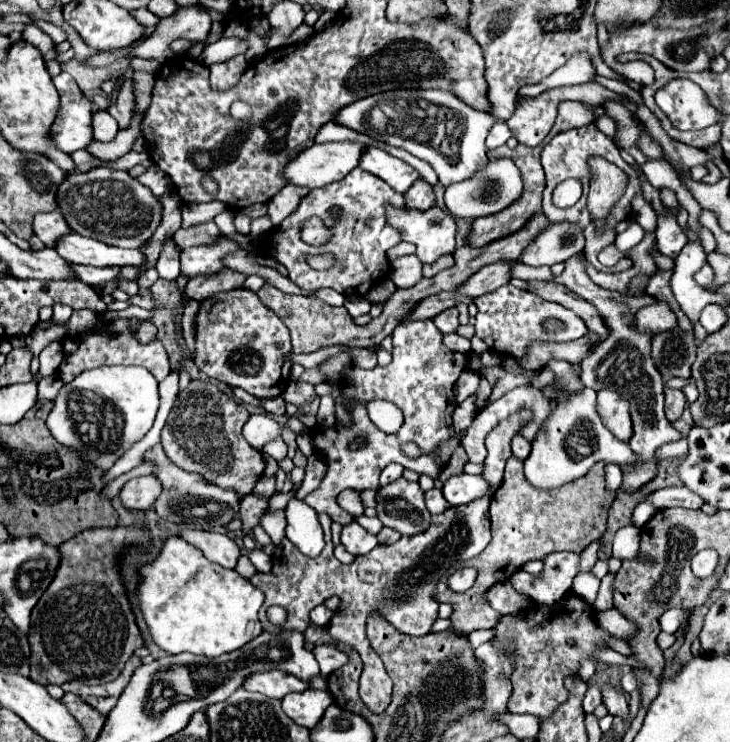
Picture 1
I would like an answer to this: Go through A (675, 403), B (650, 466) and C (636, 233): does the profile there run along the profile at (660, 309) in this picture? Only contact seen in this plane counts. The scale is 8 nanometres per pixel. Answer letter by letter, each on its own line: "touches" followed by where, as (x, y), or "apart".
A: apart
B: touches (634, 319)
C: apart

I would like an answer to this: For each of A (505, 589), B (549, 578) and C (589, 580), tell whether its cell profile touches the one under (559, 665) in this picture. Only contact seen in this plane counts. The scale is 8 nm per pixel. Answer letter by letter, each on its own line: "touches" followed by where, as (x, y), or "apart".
A: touches (519, 610)
B: touches (552, 603)
C: touches (582, 598)

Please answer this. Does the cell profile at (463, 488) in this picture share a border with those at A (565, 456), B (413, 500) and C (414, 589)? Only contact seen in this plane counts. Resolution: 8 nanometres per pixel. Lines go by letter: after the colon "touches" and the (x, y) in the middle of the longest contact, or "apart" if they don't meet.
A: apart
B: apart
C: touches (470, 502)

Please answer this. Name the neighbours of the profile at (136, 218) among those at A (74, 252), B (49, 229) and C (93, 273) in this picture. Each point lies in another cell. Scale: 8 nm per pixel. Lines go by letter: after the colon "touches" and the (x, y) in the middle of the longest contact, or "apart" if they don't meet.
A: touches (104, 242)
B: touches (65, 220)
C: apart

